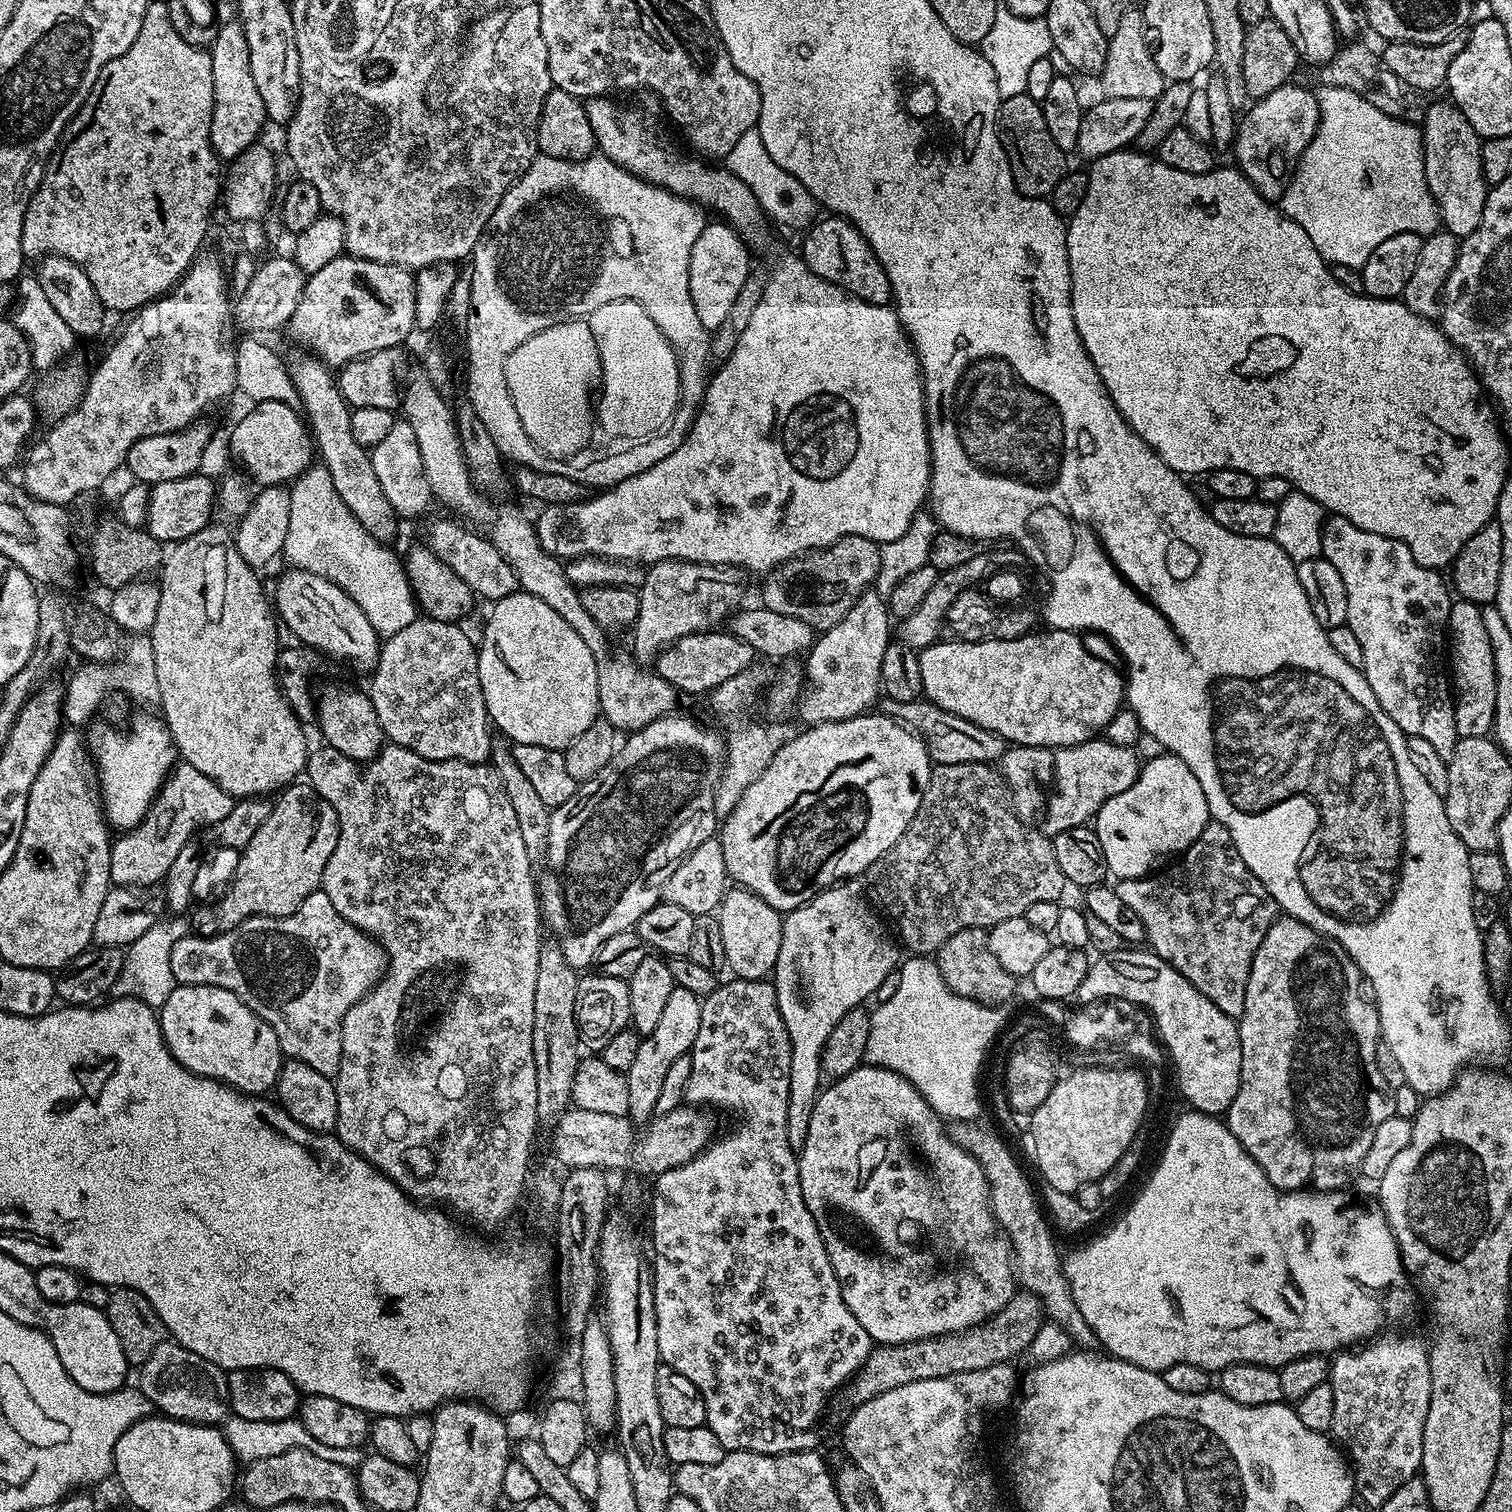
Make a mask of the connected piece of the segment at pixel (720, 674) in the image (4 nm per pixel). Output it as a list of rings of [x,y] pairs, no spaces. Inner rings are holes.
[[[713,630],[710,632],[695,632],[690,634],[686,638],[678,638],[678,642],[674,642],[671,646],[664,649],[659,656],[656,657],[654,661],[654,670],[660,677],[666,682],[670,682],[670,686],[675,688],[677,693],[684,694],[684,692],[689,692],[690,695],[696,696],[699,692],[704,692],[704,694],[711,694],[718,686],[722,686],[722,682],[727,682],[729,678],[734,678],[734,674],[742,674],[742,670],[746,670],[751,664],[757,659],[758,653],[746,644],[740,637],[733,636],[728,630]]]

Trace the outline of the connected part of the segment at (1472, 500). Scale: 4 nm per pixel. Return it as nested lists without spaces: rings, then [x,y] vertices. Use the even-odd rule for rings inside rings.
[[[1121,150],[1091,161],[1090,167],[1087,169],[1088,189],[1086,190],[1086,198],[1082,202],[1082,206],[1078,206],[1078,210],[1066,224],[1068,230],[1066,250],[1070,262],[1074,326],[1078,326],[1082,346],[1094,362],[1094,366],[1100,375],[1100,381],[1104,383],[1108,396],[1124,416],[1124,420],[1160,455],[1162,462],[1166,462],[1166,466],[1170,466],[1185,478],[1200,475],[1200,477],[1203,477],[1207,473],[1217,472],[1223,468],[1242,470],[1257,478],[1262,476],[1286,478],[1286,482],[1290,482],[1295,491],[1314,498],[1314,502],[1323,506],[1325,513],[1346,518],[1350,522],[1354,522],[1354,526],[1358,526],[1362,530],[1370,530],[1370,534],[1382,534],[1386,538],[1394,538],[1398,542],[1402,542],[1422,566],[1437,570],[1447,569],[1462,550],[1464,543],[1474,534],[1478,534],[1478,530],[1482,530],[1482,526],[1493,523],[1504,484],[1510,478],[1510,472],[1508,472],[1509,441],[1502,431],[1497,409],[1491,403],[1488,403],[1488,405],[1480,401],[1482,389],[1479,380],[1476,378],[1476,373],[1472,371],[1468,357],[1448,341],[1448,336],[1439,323],[1433,322],[1427,316],[1414,314],[1414,310],[1410,310],[1404,305],[1403,299],[1383,300],[1373,296],[1350,294],[1350,290],[1346,290],[1346,286],[1342,286],[1342,282],[1338,282],[1338,278],[1334,278],[1328,261],[1321,258],[1318,250],[1314,250],[1314,242],[1310,242],[1310,234],[1306,234],[1306,230],[1302,230],[1302,226],[1298,226],[1298,222],[1294,222],[1289,216],[1284,215],[1273,201],[1262,198],[1262,194],[1258,194],[1258,190],[1254,190],[1254,186],[1245,178],[1239,167],[1223,168],[1223,166],[1217,166],[1206,174],[1182,174],[1182,170],[1174,170],[1163,164],[1160,159],[1152,157],[1151,160],[1148,156],[1151,155],[1140,150]]]

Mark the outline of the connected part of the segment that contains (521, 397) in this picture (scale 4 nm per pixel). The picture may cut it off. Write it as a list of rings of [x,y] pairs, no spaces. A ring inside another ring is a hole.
[[[587,319],[567,320],[534,334],[534,338],[522,342],[522,346],[509,354],[504,363],[504,373],[514,410],[518,410],[518,418],[522,418],[522,430],[526,430],[534,446],[538,446],[544,455],[565,458],[587,446],[592,436],[592,426],[594,430],[592,387],[595,389],[601,383],[599,350]]]

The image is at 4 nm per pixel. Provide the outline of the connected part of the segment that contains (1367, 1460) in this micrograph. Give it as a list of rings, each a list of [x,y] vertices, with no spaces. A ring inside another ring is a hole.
[[[1381,1334],[1363,1346],[1344,1350],[1331,1361],[1330,1383],[1334,1390],[1334,1422],[1330,1429],[1333,1441],[1346,1453],[1356,1481],[1355,1495],[1361,1505],[1379,1510],[1382,1502],[1412,1476],[1420,1472],[1422,1430],[1430,1410],[1429,1345],[1416,1336]]]

